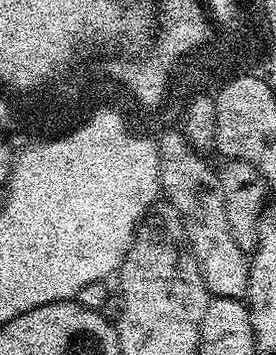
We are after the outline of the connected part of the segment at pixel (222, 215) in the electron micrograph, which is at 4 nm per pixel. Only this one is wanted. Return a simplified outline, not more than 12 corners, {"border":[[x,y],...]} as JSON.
{"border":[[159,135],[160,189],[212,298],[244,298],[249,255],[217,167]]}

